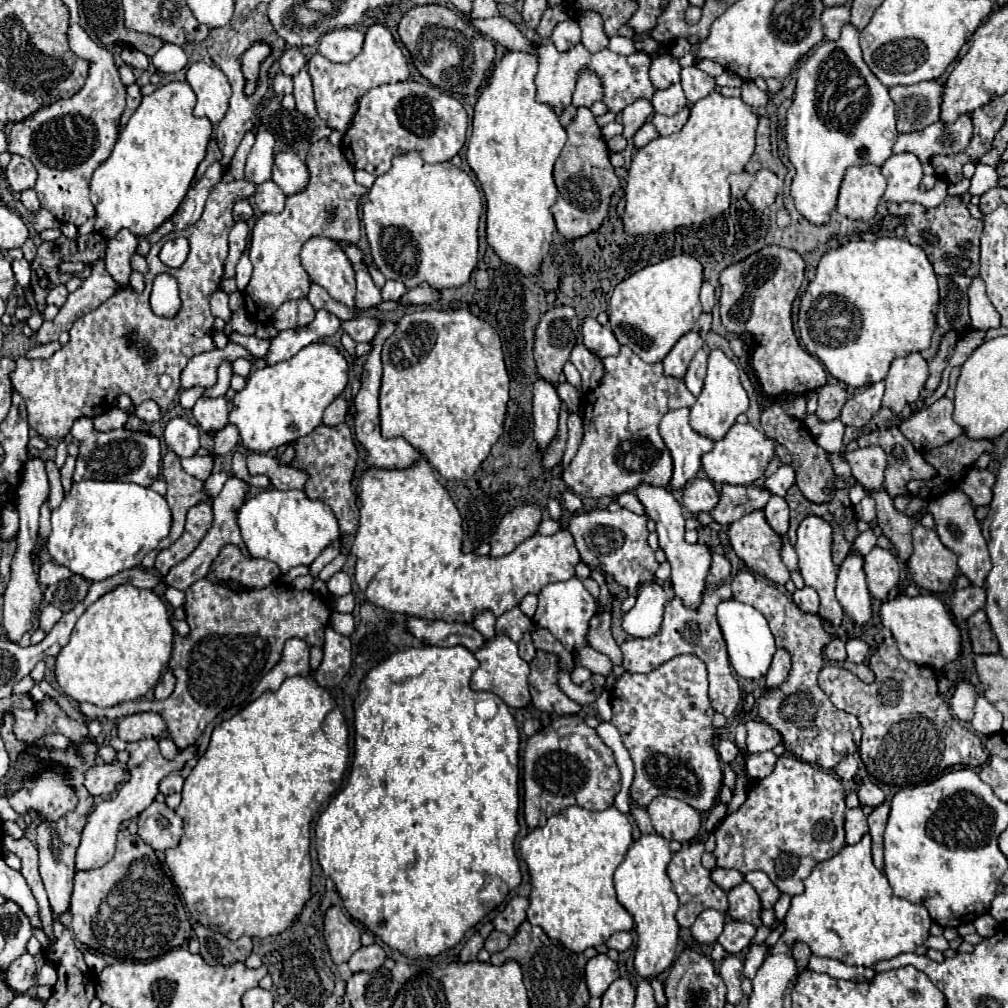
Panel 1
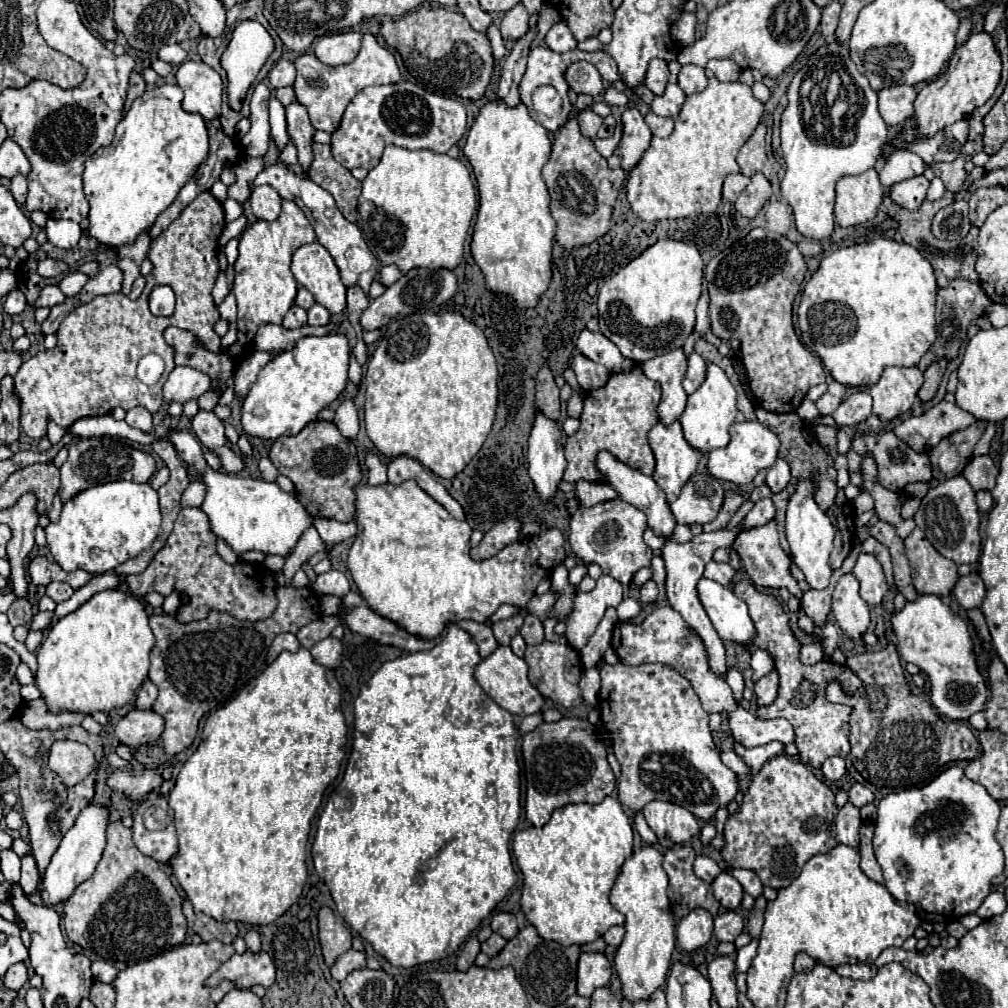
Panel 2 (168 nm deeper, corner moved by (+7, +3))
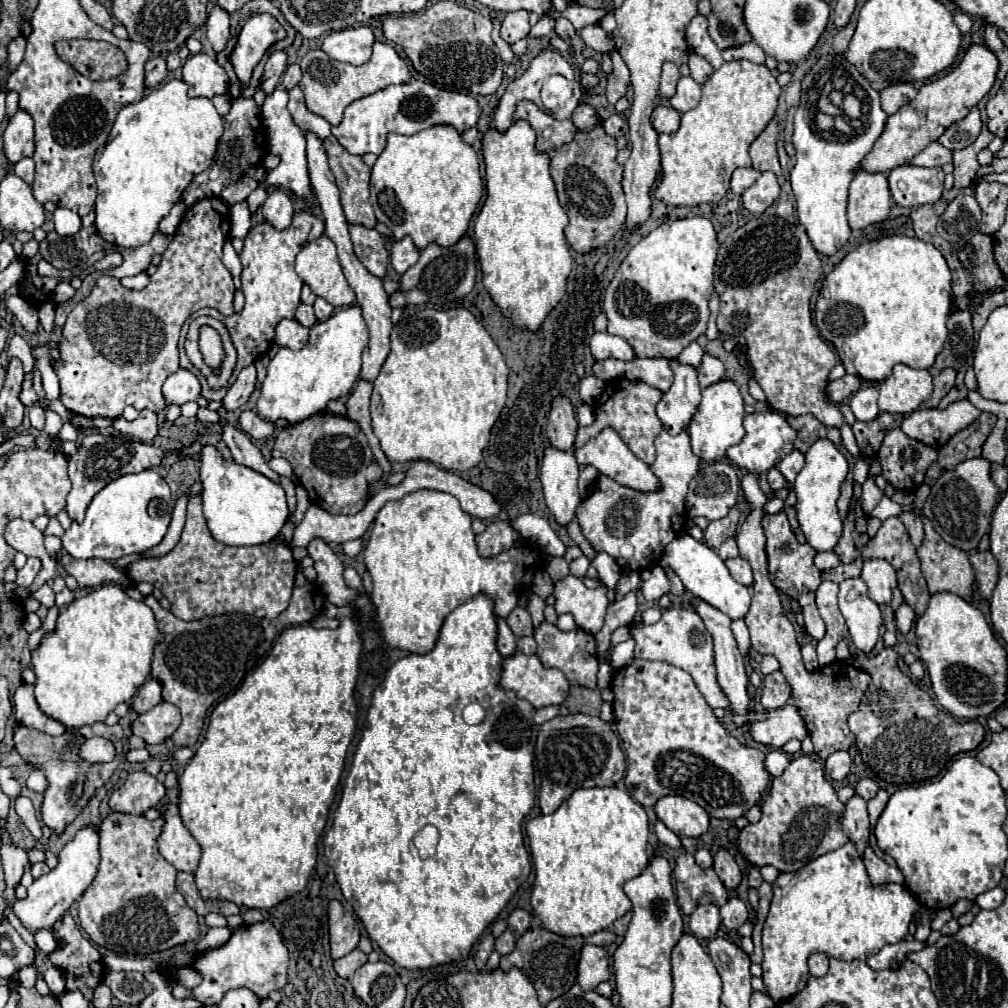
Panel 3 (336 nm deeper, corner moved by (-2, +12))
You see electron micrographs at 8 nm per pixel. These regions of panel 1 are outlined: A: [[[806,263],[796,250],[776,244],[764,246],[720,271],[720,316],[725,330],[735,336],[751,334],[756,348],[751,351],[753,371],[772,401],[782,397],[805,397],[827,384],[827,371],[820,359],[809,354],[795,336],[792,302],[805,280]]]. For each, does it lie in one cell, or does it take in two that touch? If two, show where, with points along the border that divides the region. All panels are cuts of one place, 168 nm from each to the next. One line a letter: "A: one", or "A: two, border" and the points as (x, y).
A: one

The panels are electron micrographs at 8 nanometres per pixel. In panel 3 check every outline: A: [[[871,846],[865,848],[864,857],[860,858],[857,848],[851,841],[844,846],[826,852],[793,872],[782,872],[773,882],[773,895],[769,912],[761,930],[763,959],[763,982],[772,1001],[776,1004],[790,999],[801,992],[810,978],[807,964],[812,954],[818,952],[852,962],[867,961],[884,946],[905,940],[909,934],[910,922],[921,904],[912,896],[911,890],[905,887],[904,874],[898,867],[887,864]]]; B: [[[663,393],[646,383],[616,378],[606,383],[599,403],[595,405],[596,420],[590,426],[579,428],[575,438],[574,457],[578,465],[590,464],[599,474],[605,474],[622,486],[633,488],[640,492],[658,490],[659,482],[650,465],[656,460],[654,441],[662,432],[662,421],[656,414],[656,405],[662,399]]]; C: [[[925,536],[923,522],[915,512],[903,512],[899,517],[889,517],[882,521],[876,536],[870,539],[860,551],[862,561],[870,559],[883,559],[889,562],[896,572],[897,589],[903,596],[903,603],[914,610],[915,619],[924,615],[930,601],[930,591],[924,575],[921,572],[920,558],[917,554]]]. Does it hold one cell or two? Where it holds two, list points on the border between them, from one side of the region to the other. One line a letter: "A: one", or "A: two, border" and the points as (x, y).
A: two, border (863, 858), (862, 862), (865, 872), (873, 883), (878, 885), (891, 882), (903, 884)
B: two, border (575, 449), (609, 425), (615, 429), (623, 443), (637, 457), (649, 465)
C: two, border (899, 517), (911, 543), (916, 549)

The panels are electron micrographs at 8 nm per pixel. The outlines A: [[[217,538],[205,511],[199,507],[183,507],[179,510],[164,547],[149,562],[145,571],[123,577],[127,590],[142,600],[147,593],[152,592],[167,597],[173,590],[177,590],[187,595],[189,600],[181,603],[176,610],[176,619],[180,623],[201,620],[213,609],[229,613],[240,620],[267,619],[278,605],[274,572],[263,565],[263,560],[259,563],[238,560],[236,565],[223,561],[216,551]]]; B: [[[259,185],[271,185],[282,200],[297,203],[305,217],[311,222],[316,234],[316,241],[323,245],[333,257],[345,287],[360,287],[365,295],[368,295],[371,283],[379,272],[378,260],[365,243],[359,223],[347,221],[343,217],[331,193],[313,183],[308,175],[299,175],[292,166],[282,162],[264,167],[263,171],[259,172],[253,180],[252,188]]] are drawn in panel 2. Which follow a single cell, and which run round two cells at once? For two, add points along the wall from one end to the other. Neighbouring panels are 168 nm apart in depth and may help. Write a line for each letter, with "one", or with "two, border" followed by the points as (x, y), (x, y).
A: one
B: one

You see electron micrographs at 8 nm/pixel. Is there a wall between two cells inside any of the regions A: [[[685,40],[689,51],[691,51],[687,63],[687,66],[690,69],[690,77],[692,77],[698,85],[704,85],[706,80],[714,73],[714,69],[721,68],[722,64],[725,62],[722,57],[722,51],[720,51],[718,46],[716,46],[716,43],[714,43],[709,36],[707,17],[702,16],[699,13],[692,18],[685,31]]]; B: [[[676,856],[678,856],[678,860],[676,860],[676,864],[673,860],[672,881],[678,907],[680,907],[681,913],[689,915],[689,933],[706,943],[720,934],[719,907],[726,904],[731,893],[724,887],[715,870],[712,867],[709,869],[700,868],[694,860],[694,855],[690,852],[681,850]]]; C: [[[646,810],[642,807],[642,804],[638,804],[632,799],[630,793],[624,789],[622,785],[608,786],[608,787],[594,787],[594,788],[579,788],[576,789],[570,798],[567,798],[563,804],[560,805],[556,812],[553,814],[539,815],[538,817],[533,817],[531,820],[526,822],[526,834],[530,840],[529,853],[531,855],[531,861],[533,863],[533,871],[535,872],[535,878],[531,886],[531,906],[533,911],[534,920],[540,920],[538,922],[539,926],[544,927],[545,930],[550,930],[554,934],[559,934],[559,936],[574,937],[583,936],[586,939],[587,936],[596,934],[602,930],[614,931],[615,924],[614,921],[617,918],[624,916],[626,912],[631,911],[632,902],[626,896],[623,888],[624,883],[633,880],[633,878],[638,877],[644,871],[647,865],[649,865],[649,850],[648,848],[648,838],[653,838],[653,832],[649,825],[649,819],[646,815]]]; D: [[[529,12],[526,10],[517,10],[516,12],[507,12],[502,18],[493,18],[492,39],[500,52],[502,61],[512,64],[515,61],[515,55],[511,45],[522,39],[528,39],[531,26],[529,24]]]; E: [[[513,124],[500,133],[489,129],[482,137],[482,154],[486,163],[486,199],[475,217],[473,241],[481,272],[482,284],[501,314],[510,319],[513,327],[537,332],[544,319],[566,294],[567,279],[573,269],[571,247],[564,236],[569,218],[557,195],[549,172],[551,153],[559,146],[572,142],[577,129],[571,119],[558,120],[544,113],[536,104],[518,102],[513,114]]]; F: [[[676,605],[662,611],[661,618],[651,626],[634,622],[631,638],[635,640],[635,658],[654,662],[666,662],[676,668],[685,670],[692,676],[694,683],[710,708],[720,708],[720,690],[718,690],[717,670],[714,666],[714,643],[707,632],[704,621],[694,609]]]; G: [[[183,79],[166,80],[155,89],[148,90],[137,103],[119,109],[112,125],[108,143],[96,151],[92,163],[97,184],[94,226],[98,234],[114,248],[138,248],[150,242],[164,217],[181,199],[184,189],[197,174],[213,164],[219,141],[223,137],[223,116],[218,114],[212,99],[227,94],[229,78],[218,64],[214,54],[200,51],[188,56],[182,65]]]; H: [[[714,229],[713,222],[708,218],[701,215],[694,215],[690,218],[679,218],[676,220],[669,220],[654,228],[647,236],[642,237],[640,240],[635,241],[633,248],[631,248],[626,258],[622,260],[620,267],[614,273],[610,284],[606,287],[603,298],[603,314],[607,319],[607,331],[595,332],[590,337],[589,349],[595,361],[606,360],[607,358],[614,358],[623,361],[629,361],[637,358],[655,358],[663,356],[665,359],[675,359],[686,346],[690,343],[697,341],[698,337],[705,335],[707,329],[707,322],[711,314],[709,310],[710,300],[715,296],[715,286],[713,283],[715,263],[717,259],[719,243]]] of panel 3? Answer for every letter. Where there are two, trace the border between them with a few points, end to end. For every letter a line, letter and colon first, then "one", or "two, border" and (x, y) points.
A: two, border (691, 53), (701, 55), (715, 68)
B: two, border (718, 907), (713, 903), (701, 904), (689, 915)
C: one
D: two, border (500, 18), (499, 35), (510, 45)
E: two, border (514, 121), (523, 119), (535, 134), (535, 149), (549, 154)
F: one
G: two, border (183, 79), (187, 86), (187, 92), (192, 97), (202, 96), (211, 99)
H: two, border (607, 331), (620, 335), (632, 347), (636, 356)

